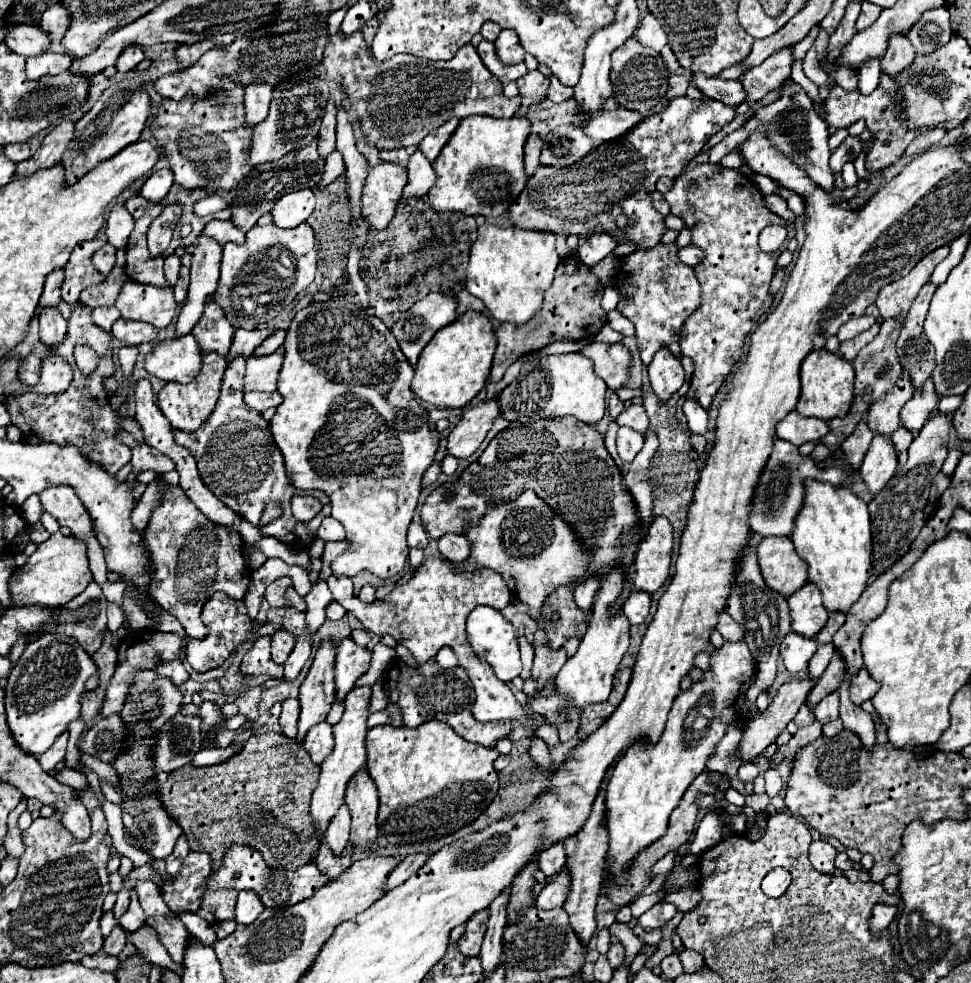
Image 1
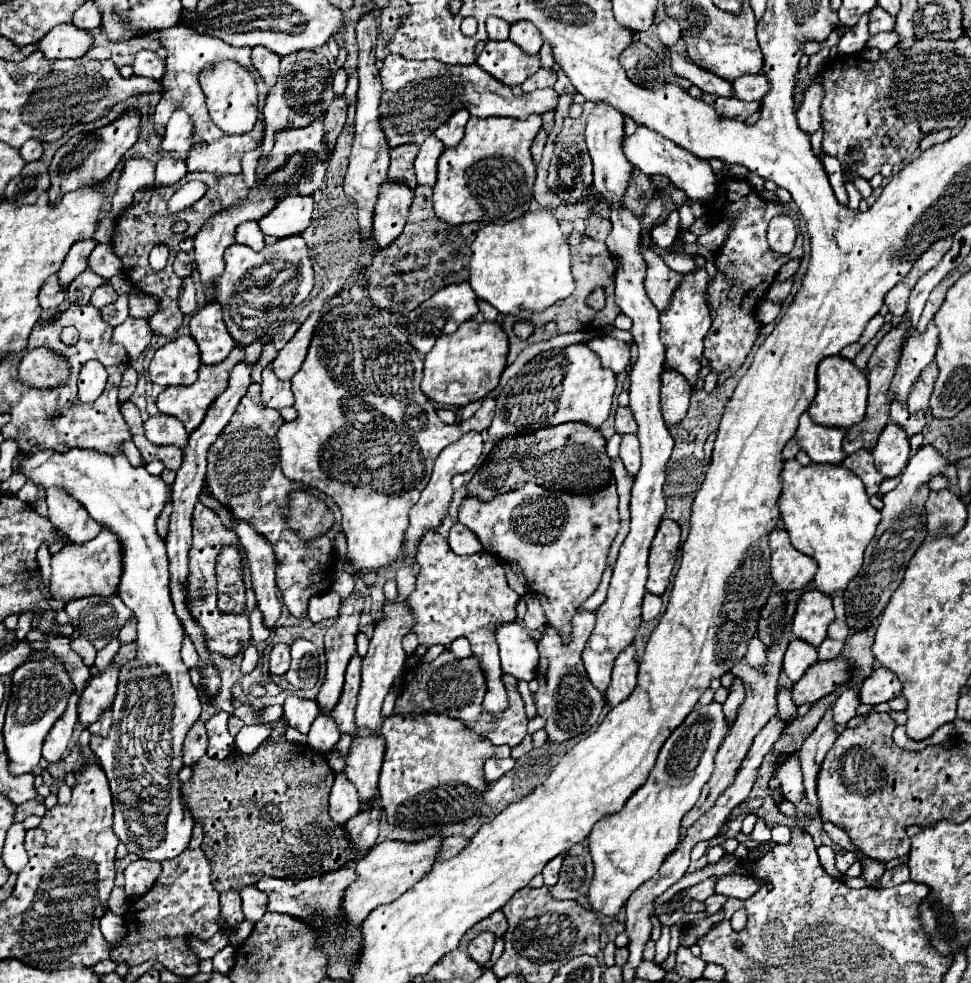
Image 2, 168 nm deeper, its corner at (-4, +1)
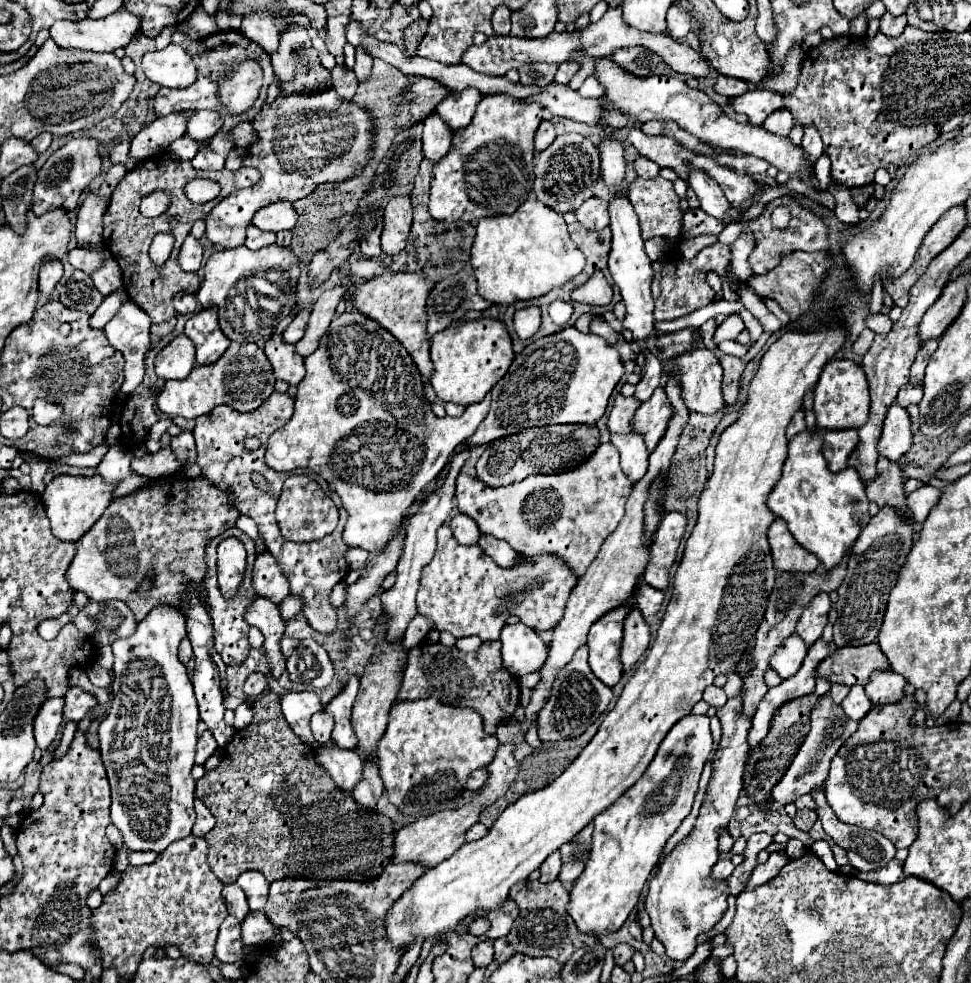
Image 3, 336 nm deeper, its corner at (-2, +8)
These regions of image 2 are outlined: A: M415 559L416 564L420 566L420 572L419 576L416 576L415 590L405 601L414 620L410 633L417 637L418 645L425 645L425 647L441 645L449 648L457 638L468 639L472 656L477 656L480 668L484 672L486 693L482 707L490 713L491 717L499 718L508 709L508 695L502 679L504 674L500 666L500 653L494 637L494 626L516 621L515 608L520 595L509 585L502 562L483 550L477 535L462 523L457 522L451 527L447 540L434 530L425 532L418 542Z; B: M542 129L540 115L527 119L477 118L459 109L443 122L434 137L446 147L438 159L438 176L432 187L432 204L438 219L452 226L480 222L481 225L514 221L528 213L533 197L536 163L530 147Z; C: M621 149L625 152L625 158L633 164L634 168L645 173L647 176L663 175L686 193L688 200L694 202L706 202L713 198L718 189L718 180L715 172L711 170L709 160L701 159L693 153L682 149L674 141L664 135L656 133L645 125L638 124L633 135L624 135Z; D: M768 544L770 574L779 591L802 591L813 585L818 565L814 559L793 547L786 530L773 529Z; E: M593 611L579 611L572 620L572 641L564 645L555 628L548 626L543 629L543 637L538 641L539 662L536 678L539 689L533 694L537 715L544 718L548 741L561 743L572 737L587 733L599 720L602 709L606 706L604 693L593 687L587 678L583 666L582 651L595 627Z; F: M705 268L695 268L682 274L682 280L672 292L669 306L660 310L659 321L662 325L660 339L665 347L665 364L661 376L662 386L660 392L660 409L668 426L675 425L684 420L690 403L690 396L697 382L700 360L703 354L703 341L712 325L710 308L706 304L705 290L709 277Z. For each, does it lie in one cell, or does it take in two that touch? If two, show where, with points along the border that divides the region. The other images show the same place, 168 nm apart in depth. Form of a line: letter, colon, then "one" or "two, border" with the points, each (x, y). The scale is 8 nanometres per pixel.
A: two, border (446, 540), (448, 545), (457, 554), (466, 555), (482, 550)
B: two, border (470, 116), (466, 121), (460, 140), (456, 145), (446, 148)
C: one
D: one
E: one
F: two, border (664, 368), (669, 367), (677, 371), (692, 387)

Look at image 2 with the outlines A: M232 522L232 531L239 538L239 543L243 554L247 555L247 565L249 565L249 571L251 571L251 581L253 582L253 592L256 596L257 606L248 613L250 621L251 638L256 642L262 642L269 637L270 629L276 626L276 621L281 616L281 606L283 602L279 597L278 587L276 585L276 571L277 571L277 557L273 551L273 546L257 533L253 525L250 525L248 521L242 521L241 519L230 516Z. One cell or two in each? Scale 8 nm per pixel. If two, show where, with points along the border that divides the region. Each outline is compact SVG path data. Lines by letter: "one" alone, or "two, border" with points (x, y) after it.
A: two, border (257, 605), (261, 613), (261, 619), (270, 628)

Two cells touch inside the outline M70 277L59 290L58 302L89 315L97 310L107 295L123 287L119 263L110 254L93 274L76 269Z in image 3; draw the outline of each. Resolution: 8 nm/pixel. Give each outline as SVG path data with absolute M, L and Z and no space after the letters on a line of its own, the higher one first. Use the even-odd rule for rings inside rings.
M110 254L103 260L100 269L95 270L90 276L95 288L105 297L123 287L119 263Z
M76 269L70 277L59 290L58 302L66 308L93 314L106 297L95 288L90 274Z

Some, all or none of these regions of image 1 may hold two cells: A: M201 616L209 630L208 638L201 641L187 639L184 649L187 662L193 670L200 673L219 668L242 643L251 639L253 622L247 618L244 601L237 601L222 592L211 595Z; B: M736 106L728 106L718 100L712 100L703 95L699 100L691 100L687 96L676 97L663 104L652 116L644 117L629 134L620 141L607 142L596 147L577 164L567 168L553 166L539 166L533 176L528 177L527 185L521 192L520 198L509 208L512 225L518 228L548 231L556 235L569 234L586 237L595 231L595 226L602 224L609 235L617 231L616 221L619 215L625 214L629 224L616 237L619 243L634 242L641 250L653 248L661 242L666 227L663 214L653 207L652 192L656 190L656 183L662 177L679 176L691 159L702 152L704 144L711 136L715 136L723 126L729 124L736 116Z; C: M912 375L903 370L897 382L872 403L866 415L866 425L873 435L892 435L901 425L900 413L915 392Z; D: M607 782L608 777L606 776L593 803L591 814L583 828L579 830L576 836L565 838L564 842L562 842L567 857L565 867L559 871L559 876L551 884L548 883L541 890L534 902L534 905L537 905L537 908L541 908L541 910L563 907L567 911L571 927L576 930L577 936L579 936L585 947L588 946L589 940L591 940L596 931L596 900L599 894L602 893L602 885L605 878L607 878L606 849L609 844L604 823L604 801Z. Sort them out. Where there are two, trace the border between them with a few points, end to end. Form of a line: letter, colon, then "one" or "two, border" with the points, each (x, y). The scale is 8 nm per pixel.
A: one
B: one
C: one
D: two, border (565, 866), (571, 876), (571, 889), (564, 900), (563, 906)

